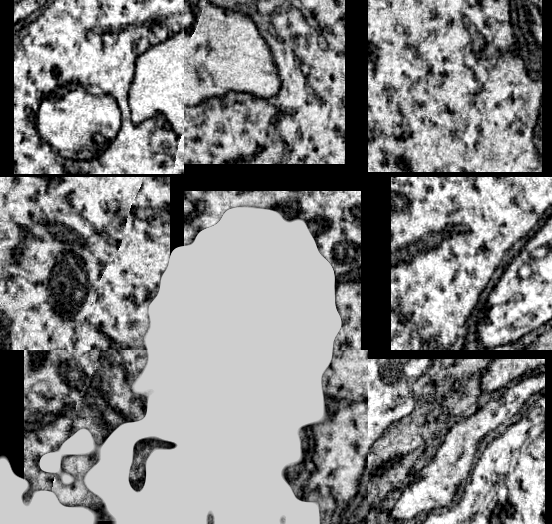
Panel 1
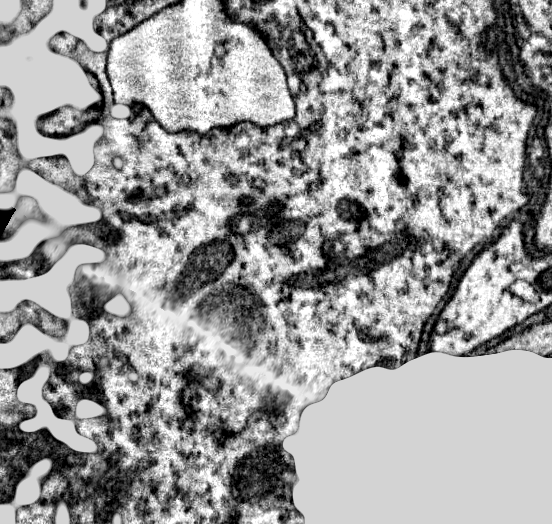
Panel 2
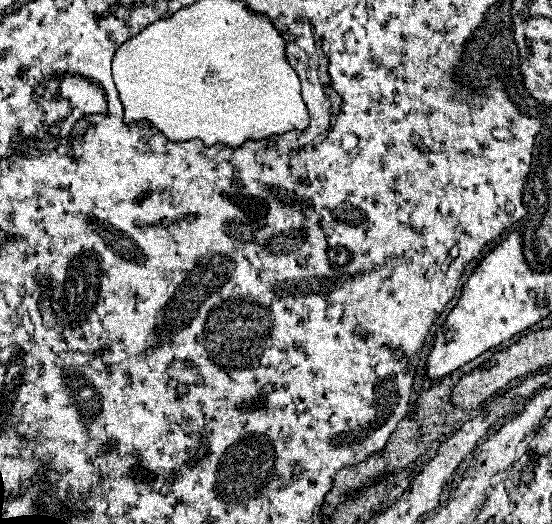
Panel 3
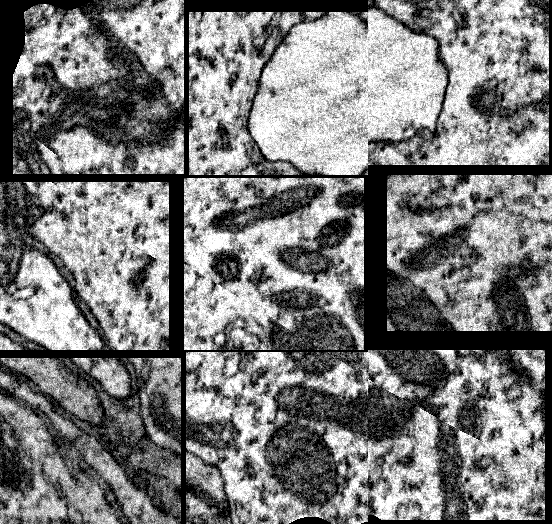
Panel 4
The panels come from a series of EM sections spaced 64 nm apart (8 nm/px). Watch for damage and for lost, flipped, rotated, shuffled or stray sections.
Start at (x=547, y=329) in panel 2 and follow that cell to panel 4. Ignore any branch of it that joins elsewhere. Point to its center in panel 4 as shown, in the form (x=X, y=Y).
(x=74, y=395)

